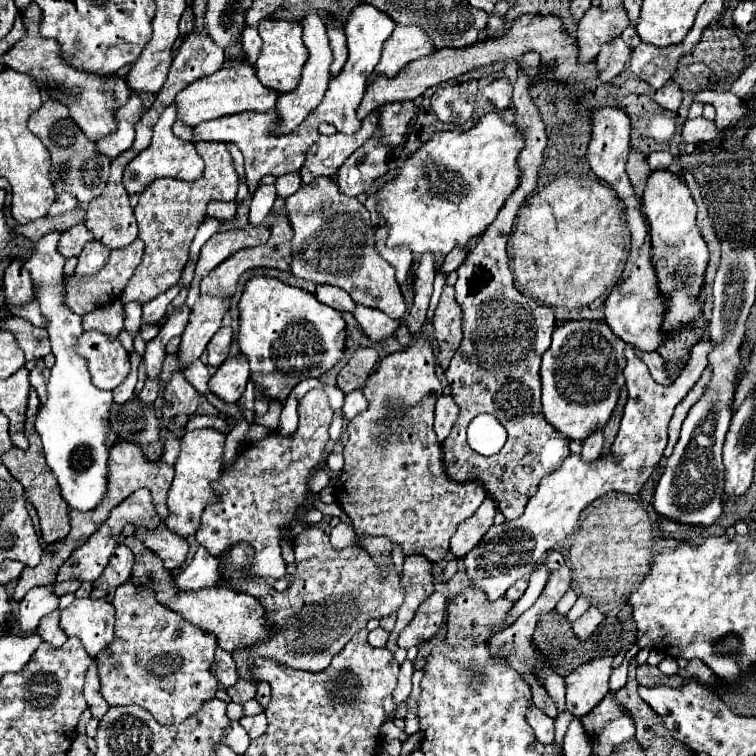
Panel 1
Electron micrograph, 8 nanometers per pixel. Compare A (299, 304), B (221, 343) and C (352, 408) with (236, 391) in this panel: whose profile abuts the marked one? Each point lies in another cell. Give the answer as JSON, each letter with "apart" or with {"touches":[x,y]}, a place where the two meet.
{"A":{"touches":[248,364]},"B":{"touches":[221,363]},"C":"apart"}

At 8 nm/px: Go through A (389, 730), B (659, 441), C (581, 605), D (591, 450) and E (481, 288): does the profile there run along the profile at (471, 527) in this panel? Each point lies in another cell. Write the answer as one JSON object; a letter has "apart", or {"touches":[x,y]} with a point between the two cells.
{"A":"apart","B":{"touches":[479,541]},"C":"apart","D":"apart","E":{"touches":[494,501]}}

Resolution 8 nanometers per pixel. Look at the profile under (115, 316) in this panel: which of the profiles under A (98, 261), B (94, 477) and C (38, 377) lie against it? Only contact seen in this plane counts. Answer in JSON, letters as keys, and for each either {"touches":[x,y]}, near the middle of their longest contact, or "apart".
{"A":"apart","B":{"touches":[81,324]},"C":"apart"}

